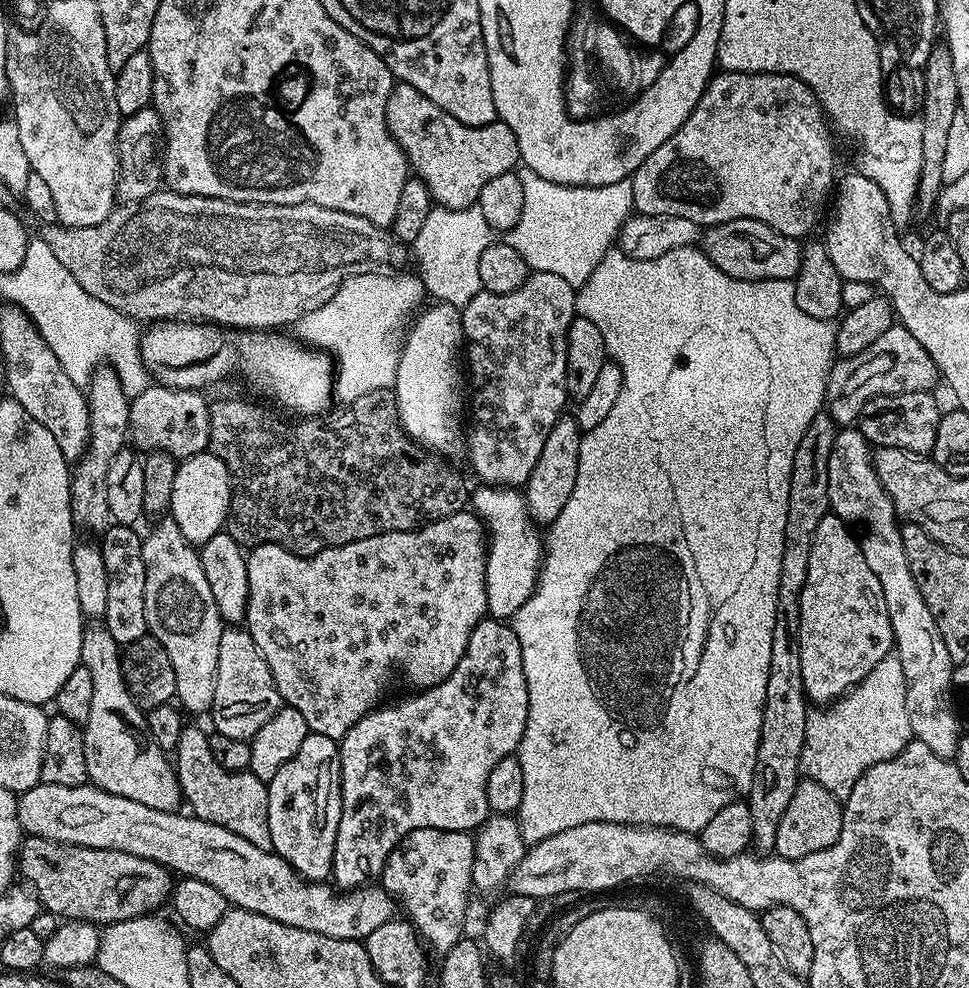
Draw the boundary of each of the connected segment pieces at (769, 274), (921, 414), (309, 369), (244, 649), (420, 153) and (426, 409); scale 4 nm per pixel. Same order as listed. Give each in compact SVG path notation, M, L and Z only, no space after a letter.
M738 218L705 227L698 244L706 258L710 258L710 262L722 270L722 274L735 280L795 281L800 269L801 241L766 226L766 222L750 218Z
M926 391L875 396L866 402L866 406L862 406L858 421L860 433L867 438L869 445L876 448L931 453L942 415L942 407L940 408L939 402L932 395L931 391Z
M165 320L156 322L151 325L149 332L145 331L140 338L140 361L144 363L145 368L159 383L165 384L167 388L195 388L197 390L207 389L207 384L216 384L219 380L224 380L236 368L236 363L240 363L244 367L244 376L256 388L261 388L266 395L272 400L277 400L284 408L293 408L294 411L300 412L301 417L321 415L333 407L334 404L334 360L329 353L323 350L317 350L312 346L305 346L303 343L295 342L291 344L286 337L280 336L284 334L269 334L264 330L229 330L218 324L210 324L207 322L189 322L187 320Z
M228 626L225 627L222 639L218 642L218 670L216 671L216 681L214 682L214 702L212 703L212 711L210 719L212 719L212 728L215 731L226 734L226 738L238 738L239 740L251 741L254 734L258 734L258 730L262 730L262 726L266 726L266 722L270 722L270 718L274 718L274 714L282 706L280 691L274 682L274 674L270 674L270 666L266 662L266 658L262 658L262 654L258 650L258 646L254 642L254 638L243 627Z
M393 83L392 93L386 102L386 122L390 134L398 142L398 146L406 154L411 171L430 190L433 201L441 208L470 208L479 201L482 186L498 174L513 171L521 163L518 150L518 138L514 138L514 130L510 126L501 124L487 124L486 126L466 126L454 118L454 114L446 114L442 106L430 102L426 94L414 90L409 84Z
M443 302L431 306L411 321L412 329L403 337L394 385L396 405L410 439L433 454L453 458L466 448L466 428L460 425L460 411L466 408L466 368L461 360L466 348L464 327L461 309Z

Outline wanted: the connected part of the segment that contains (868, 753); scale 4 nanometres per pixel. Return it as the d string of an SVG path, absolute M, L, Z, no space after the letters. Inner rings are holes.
M889 654L860 684L823 710L809 715L800 767L807 779L826 786L826 790L838 798L846 798L850 790L854 790L854 782L858 782L870 766L894 758L911 739L910 718L906 714L906 674L900 659Z

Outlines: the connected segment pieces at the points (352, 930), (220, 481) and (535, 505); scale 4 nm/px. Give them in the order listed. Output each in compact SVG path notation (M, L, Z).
M41 782L30 790L19 793L16 806L20 827L28 836L46 838L63 844L77 844L87 848L122 850L122 854L134 854L138 858L153 860L173 874L210 882L210 886L214 886L214 890L219 890L222 898L226 898L231 907L250 910L266 918L274 918L274 922L282 922L286 926L298 926L298 930L310 930L314 934L326 934L330 938L363 942L367 936L374 934L374 930L378 930L378 926L393 919L395 912L392 911L397 911L396 901L389 892L379 886L353 888L341 894L331 883L303 880L275 852L258 850L254 842L246 842L246 838L238 834L230 834L226 826L218 826L214 822L191 814L183 816L182 813L183 811L180 810L174 812L150 810L150 806L142 806L142 802L134 802L130 798L110 794L91 783L82 786L54 786Z
M207 450L187 456L176 465L174 494L170 498L170 519L178 522L178 530L194 545L205 544L225 527L230 506L232 483L230 474L214 453Z
M562 414L554 422L542 454L538 454L538 463L530 470L528 483L523 485L522 495L528 503L528 513L537 525L550 526L562 514L562 506L570 499L574 491L574 482L578 482L578 450L580 449L581 430L576 424L575 415Z

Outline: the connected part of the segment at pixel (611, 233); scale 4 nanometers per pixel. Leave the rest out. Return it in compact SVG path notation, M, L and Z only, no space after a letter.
M537 176L525 183L522 218L506 234L506 243L526 258L532 272L558 274L578 290L594 274L633 210L630 178L607 186L570 186Z

